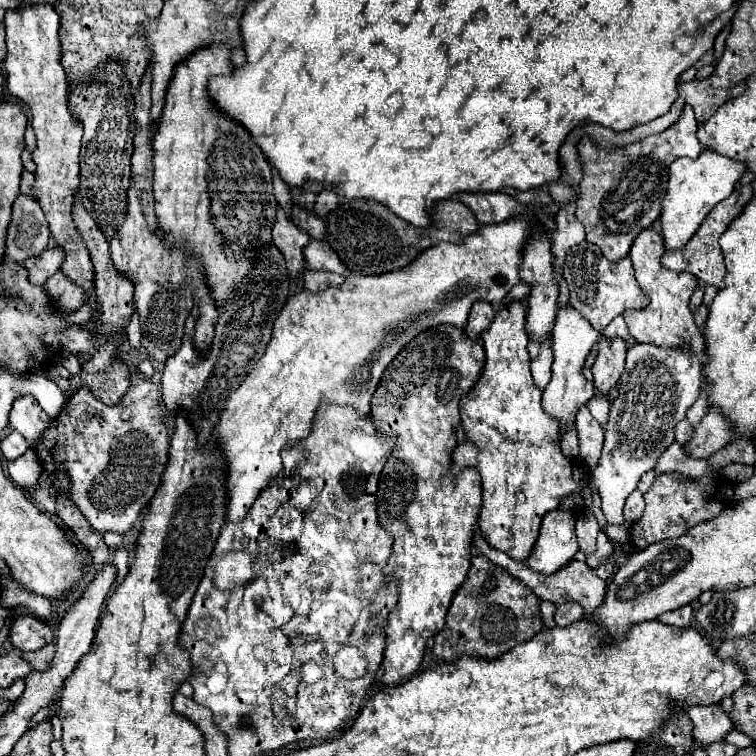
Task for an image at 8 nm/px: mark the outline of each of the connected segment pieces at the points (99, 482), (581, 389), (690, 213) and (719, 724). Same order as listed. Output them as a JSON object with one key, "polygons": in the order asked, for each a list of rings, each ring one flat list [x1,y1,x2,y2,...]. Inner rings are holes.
{"polygons":[[[131,374,129,392,113,406,97,400,89,388,79,388,35,446,45,474,67,474,71,486,65,496,101,534,131,530,161,484,167,450,169,430,159,386,141,374]],[[571,306,557,312,555,318,555,326,551,332,553,338,553,378,545,388,545,396,543,396,543,408,545,412,549,412,551,416,555,416,561,424,561,428,567,428,569,424,575,422,575,414,579,410,579,406,583,406,585,402,589,402,593,398,593,382,585,380,581,368,585,364,585,356,591,350,591,346,601,338,601,332,597,332,577,310,573,310]],[[703,150,699,158,677,158,669,168,669,186,667,196,663,198,663,210,661,210,661,234,665,242,665,250,677,250,683,248,691,236,697,232,701,222,707,218,707,214,725,198,729,198,743,176,745,166,741,162,733,162,731,158,725,158,723,154,713,154,711,150]],[[719,704,693,706,691,710,687,710,687,714,693,722,693,738,699,740,703,746,725,740,725,736,733,730,731,718,725,716]]]}

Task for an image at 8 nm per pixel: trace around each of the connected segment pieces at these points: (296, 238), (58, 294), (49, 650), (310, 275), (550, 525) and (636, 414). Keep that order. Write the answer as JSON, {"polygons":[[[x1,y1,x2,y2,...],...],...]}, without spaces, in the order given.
{"polygons":[[[277,208,277,218,273,224,273,244,283,252,291,276,307,270,301,250,309,242,311,238,305,234,305,230,299,230,299,226,291,218,287,218,283,208]],[[61,272,53,274,53,278,45,282,45,290,53,298,53,302,57,302,61,312,79,310,85,304,87,290,81,290,81,286,73,286,73,282,69,282,69,278,65,278,65,274]],[[51,643,49,646,45,646,45,648,37,650,37,652,25,652,25,658,33,664,33,668,35,668,35,670,43,672,43,670,47,670,47,668,51,666,55,650,55,644]],[[305,272,303,274,303,284,311,292,321,292,327,286,339,286,343,282,343,276,337,276,337,274,331,274,331,272]],[[547,512,541,522,541,532,535,540,535,546,527,558,527,566,541,572,553,574,569,560,573,560,579,550,575,538,575,518,569,512]],[[637,344,627,352,627,366,617,388,619,396,613,400,611,418,605,426,603,454,599,464,591,470,591,484,601,496,601,512,609,524,625,524,625,498,637,488,639,478,651,470,657,458,673,444,675,426,697,400,701,378,701,360,679,348]]]}

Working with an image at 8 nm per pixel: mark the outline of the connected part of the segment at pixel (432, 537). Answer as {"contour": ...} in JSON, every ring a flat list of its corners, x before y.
{"contour":[[441,324,441,326,435,326,435,328,429,328,425,332,421,332,417,338,413,338,401,352,399,356,387,366,387,370,383,372,383,378,379,380,379,386,377,386,377,392,371,400,371,418,375,422,375,426,383,432,397,432,397,444,381,472,381,478,379,478,379,506,381,506,381,512,379,514,379,522,383,528,387,528,395,542,393,542,393,552,389,556,389,562,385,566,385,574,387,576,393,576,397,578,399,582,399,600,397,600,397,606,391,610,389,614,389,622,387,622,387,648,385,648,385,660,383,660,383,676,381,676,381,682,383,684,397,684,401,682,401,678,409,678,409,674,413,674,417,668,419,668,419,662,423,658,423,650,425,650,425,644,427,644,427,638,435,636,443,626,445,626,445,614,447,614,447,608,451,604,451,598,455,594,455,590,463,584,465,576,467,576,467,570,471,566,471,542,473,542,473,532,475,532,475,526,477,526,477,518,479,518,479,510,481,510,481,478,479,478,479,472,477,468,465,468,461,472,453,472,453,450,457,446,457,440,455,440,455,428,459,426,461,418,459,418,459,400,463,394,467,394,471,390,471,386,477,382,479,378,479,372,481,372,481,366,485,364,485,352,483,352,483,344,477,344,475,340,469,340,465,330,463,328,457,328,457,326,449,326,449,324]]}

